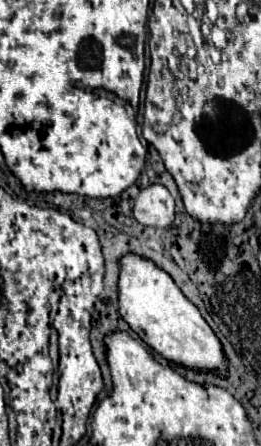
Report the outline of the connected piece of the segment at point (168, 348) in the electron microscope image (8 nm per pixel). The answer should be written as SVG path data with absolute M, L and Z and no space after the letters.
M133 253L121 259L119 313L129 327L165 359L191 369L215 369L221 375L227 373L227 361L219 339L201 317L199 309L153 261L141 259Z

